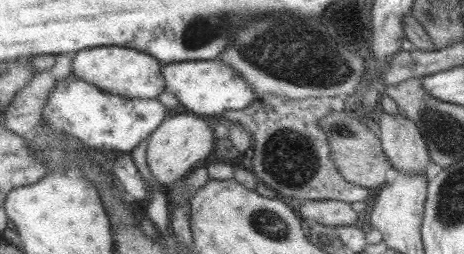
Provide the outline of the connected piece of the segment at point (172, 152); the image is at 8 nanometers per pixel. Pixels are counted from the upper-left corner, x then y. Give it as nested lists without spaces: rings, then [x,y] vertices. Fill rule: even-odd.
[[[176,110],[163,119],[149,134],[146,145],[146,163],[149,172],[159,184],[171,184],[184,177],[195,166],[202,164],[213,149],[213,140],[215,140],[213,131],[204,117]]]

